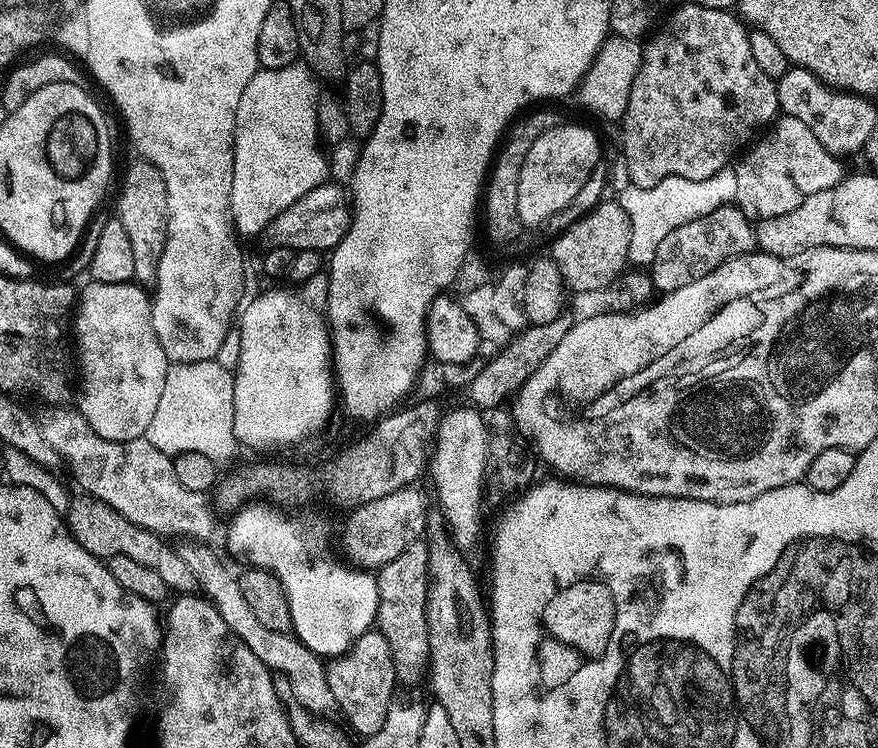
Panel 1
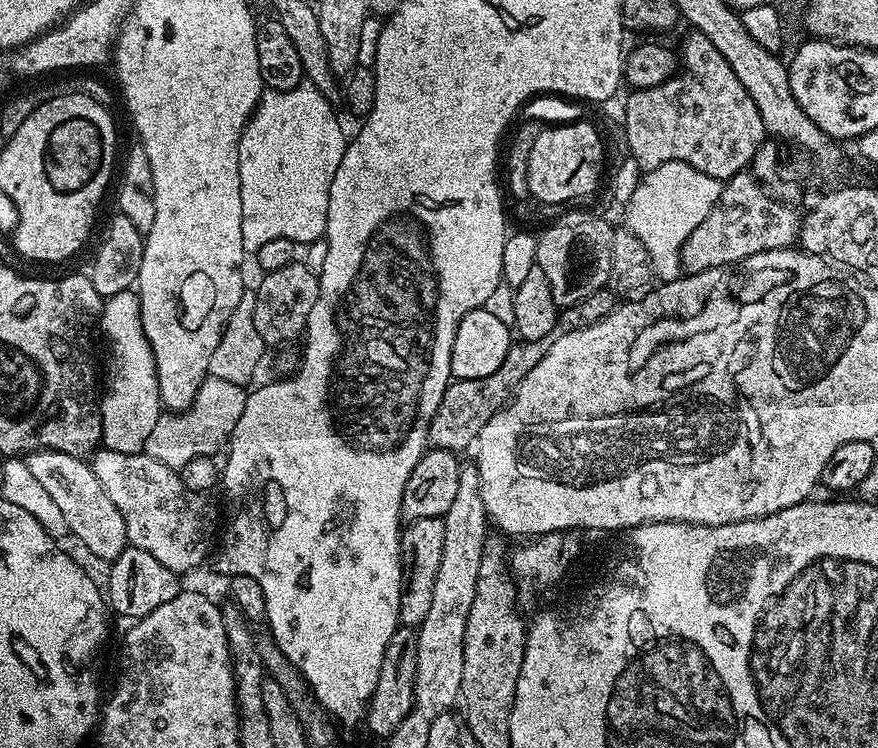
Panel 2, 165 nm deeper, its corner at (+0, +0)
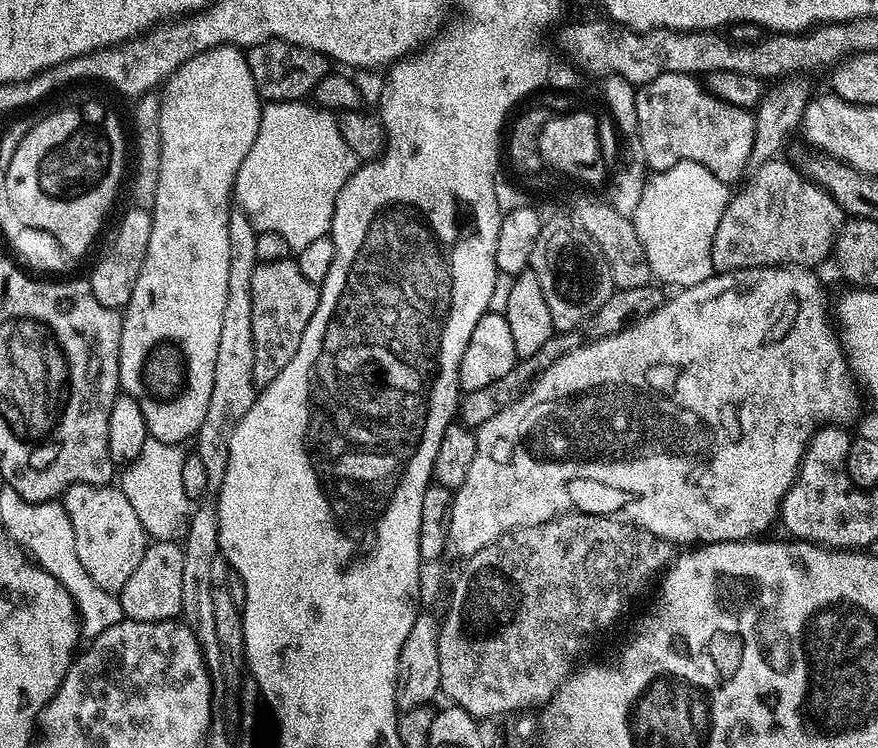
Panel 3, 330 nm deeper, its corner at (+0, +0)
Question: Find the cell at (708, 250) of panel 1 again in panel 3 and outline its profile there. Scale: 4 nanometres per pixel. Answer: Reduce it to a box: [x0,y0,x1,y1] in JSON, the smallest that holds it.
[712,158,846,273]

